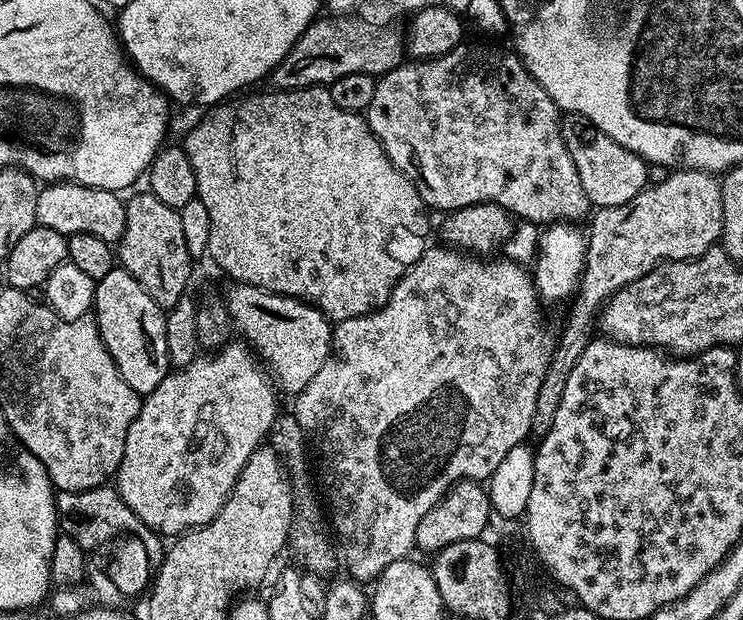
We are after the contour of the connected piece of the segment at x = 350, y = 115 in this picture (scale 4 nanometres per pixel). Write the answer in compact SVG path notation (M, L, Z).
M285 88L267 90L246 100L233 99L213 107L205 120L200 120L188 132L182 141L185 154L194 166L196 195L210 213L210 242L207 255L229 276L229 281L241 284L253 284L265 292L279 292L282 296L293 296L305 304L313 304L329 321L339 322L346 318L367 316L369 312L381 308L390 298L394 286L422 258L425 248L429 247L428 215L429 209L418 194L416 185L410 182L396 169L394 162L386 154L378 138L370 130L367 119L361 113L347 112L334 106L328 88Z

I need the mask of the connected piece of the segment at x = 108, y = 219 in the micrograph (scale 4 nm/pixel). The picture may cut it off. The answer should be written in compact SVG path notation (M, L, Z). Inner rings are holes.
M52 182L41 187L38 194L39 227L58 230L64 236L74 234L94 234L107 244L115 245L124 233L126 226L125 201L115 192L103 192L100 188L91 188L75 182Z

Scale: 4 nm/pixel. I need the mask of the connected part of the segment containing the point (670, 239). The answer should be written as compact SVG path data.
M696 168L672 170L664 182L643 188L637 196L630 198L630 202L622 206L596 208L591 213L587 224L584 273L580 276L578 291L567 305L569 306L568 317L564 320L564 329L560 332L560 341L557 342L556 349L551 349L548 369L542 378L536 408L532 411L532 432L536 434L543 434L550 430L554 422L554 413L558 410L558 402L562 402L562 390L566 386L566 378L570 378L570 370L574 370L578 358L582 358L582 350L590 346L594 338L592 324L594 328L602 307L611 300L615 292L630 286L630 282L642 278L662 262L696 260L706 250L717 247L718 241L724 235L720 180L713 173L699 172Z

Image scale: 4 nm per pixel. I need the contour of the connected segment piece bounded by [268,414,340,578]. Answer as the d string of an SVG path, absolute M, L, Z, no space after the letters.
M288 414L288 416L281 415L277 417L268 438L271 447L280 453L281 457L284 457L285 469L292 481L293 514L291 530L288 532L289 551L292 550L299 562L297 562L297 565L303 571L321 578L331 577L334 574L332 572L336 568L339 569L340 558L332 541L332 530L325 511L321 503L319 506L311 490L308 460L306 458L306 450L308 451L307 437L304 431L301 430L300 423L296 420L295 415Z

